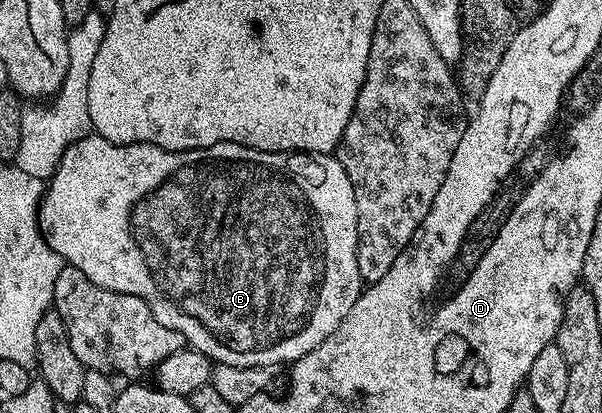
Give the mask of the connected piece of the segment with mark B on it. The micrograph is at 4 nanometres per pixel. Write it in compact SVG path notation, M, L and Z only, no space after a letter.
M98 135L82 137L80 141L67 148L57 171L49 178L49 184L43 194L43 203L39 206L39 229L46 236L47 241L53 247L53 251L57 251L57 255L63 258L66 264L85 271L85 275L90 281L105 287L109 291L121 291L125 295L137 295L147 304L149 311L153 311L157 323L165 323L165 327L169 327L182 335L184 342L190 348L201 351L206 357L210 357L212 362L220 365L236 365L237 367L273 365L282 367L283 364L286 366L288 363L294 363L309 351L313 351L313 347L321 344L339 326L341 319L345 319L345 315L349 315L349 307L353 307L353 303L357 303L360 293L365 288L365 283L357 271L357 199L353 199L353 183L349 183L349 175L345 175L345 167L339 162L338 156L330 153L270 153L269 151L257 151L253 147L245 147L232 141L222 141L213 147L205 147L204 149L190 149L189 151L174 153L156 145L115 145L109 139Z

